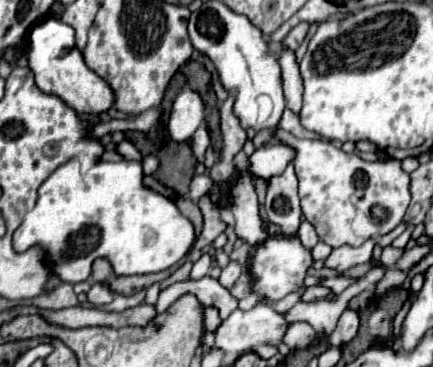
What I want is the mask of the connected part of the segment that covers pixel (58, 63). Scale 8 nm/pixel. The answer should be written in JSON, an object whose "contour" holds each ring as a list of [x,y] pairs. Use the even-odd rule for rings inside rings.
{"contour":[[[46,18],[44,22],[36,24],[28,36],[26,54],[28,54],[30,68],[36,76],[36,86],[42,92],[62,98],[78,114],[100,116],[100,114],[108,112],[110,108],[114,108],[114,90],[110,90],[110,86],[106,86],[106,82],[102,82],[102,78],[98,78],[98,74],[94,74],[90,68],[86,68],[80,50],[74,48],[74,30],[68,24],[64,24],[62,20]],[[66,48],[68,50],[72,48],[72,50],[68,54],[64,54]]]}

